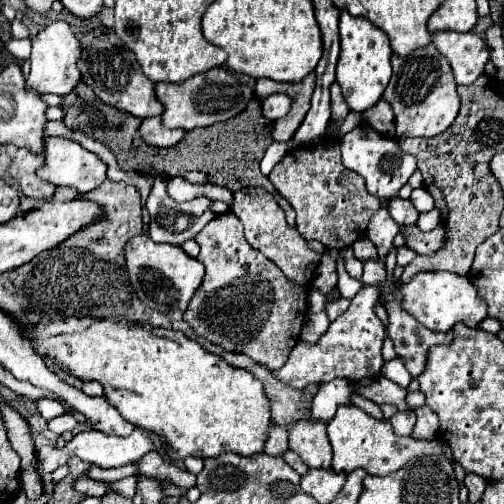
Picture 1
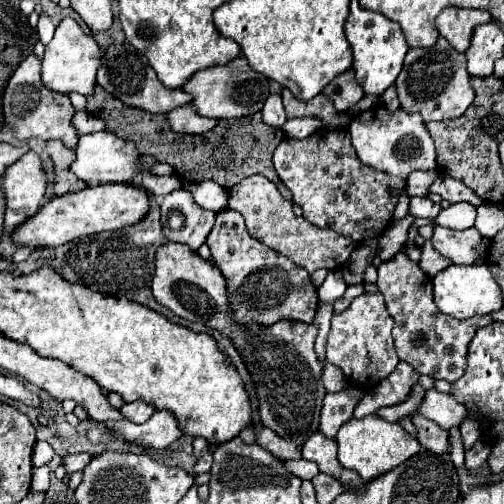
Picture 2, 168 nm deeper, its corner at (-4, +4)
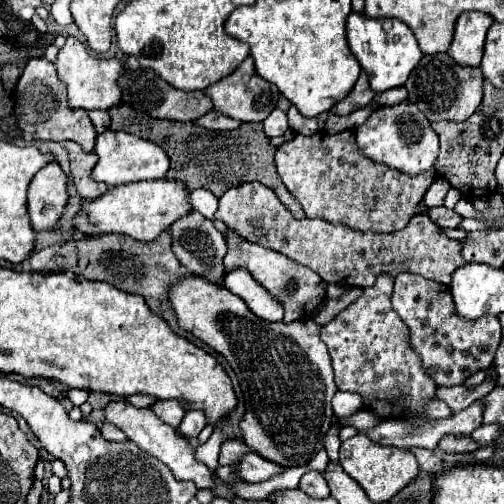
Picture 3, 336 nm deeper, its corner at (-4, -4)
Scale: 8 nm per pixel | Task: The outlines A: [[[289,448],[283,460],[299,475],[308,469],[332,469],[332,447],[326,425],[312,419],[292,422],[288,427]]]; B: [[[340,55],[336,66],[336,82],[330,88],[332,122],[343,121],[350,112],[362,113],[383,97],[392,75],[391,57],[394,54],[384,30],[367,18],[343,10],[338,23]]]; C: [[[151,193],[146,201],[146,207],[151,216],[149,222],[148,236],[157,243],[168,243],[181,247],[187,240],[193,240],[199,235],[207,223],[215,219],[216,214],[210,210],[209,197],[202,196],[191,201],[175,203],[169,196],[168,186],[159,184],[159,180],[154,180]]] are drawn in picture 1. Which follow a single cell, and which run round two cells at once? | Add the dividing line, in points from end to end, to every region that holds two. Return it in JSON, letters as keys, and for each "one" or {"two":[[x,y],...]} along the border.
{"A":{"two":[[290,450],[299,458],[308,468]]},"B":{"two":[[336,80],[343,98],[351,111]]},"C":"one"}

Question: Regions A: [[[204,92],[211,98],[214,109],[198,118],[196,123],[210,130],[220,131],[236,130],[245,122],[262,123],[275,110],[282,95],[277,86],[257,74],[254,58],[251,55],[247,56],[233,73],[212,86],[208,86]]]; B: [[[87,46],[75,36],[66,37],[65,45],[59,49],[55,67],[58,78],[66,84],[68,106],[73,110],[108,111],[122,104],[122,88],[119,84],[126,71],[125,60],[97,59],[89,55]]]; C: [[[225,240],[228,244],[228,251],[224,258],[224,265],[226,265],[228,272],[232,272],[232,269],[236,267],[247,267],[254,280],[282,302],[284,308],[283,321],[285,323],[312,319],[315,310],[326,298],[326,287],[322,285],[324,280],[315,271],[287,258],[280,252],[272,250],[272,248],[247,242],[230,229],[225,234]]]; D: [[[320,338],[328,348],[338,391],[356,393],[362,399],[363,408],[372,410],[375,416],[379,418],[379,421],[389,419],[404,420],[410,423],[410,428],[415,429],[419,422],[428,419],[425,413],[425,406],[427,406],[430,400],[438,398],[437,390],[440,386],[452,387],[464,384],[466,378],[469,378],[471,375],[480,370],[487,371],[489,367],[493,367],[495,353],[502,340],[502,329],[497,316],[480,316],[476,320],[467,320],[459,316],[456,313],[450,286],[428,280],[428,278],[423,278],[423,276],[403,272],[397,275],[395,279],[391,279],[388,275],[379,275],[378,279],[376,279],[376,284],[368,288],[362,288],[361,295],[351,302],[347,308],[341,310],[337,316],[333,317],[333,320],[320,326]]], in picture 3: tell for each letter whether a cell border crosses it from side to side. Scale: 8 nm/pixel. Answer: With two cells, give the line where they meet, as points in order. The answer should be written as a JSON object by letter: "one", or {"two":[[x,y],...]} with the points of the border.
{"A":{"two":[[214,109],[229,115],[244,122]]},"B":"one","C":"one","D":{"two":[[393,279],[392,308],[407,326],[409,342],[418,353],[422,366],[440,385]]}}

